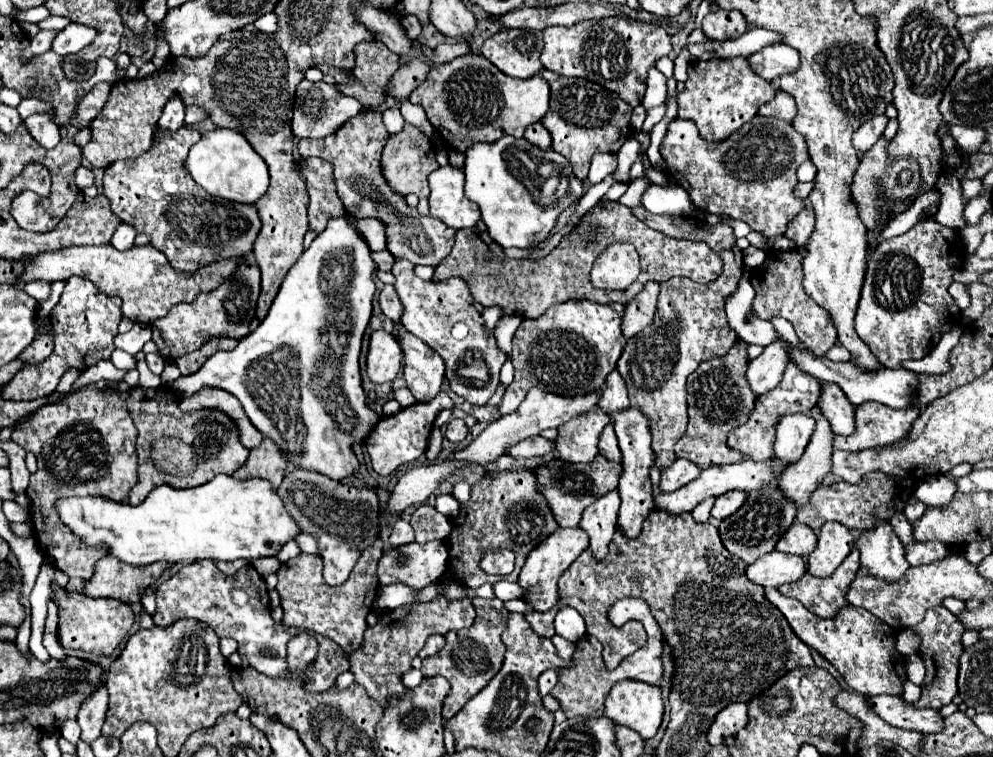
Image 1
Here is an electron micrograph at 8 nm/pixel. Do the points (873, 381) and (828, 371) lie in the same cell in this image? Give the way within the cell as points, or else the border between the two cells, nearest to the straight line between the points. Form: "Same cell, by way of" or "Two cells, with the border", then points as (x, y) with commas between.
Same cell, by way of (844, 382)

